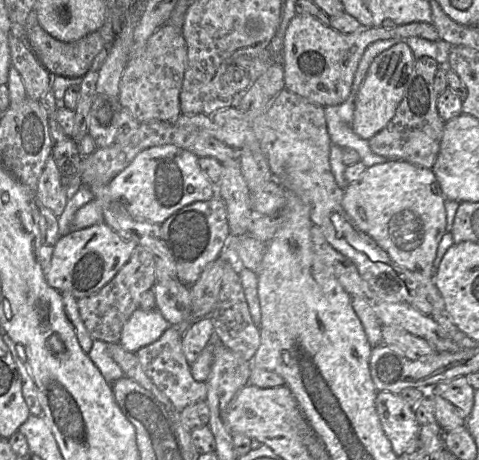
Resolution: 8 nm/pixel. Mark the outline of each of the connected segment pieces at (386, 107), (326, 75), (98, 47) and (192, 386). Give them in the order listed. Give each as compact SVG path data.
M399 41L373 60L355 99L352 128L358 136L369 140L393 118L412 78L415 62L416 58L405 41Z
M296 14L290 21L283 41L285 89L322 107L343 103L351 93L353 79L366 48L383 39L406 40L415 36L430 41L440 39L432 23L413 22L387 29L360 27L353 33L341 33L310 15Z
M35 10L28 15L23 28L23 38L26 39L28 46L37 59L52 76L66 78L83 78L90 70L94 58L105 47L100 30L94 31L74 42L66 43L55 39L40 26Z
M170 326L155 342L135 352L147 376L171 401L178 412L188 405L205 401L207 397L206 382L196 381L191 374L191 365L187 362L182 350L182 337L181 328Z

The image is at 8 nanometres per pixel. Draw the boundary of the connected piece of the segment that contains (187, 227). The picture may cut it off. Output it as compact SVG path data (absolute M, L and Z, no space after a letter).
M216 196L183 207L161 224L161 235L173 255L177 279L191 287L206 267L226 251L230 231L223 200Z

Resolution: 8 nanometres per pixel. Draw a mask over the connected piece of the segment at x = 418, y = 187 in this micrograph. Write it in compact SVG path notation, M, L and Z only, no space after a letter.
M389 160L366 168L358 181L344 188L342 207L356 227L370 237L397 265L426 279L433 300L431 317L450 336L458 330L446 311L433 280L433 262L446 233L446 198L431 169Z

